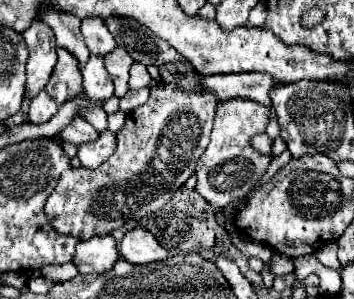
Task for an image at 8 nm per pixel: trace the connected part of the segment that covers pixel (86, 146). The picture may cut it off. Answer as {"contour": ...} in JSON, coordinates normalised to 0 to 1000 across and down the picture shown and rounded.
{"contour":[[[288,438],[271,472],[249,472],[220,485],[220,532],[237,559],[266,565],[266,552],[282,552],[282,538],[299,538],[305,518],[316,518],[316,498],[328,492],[328,458],[316,438]]]}

